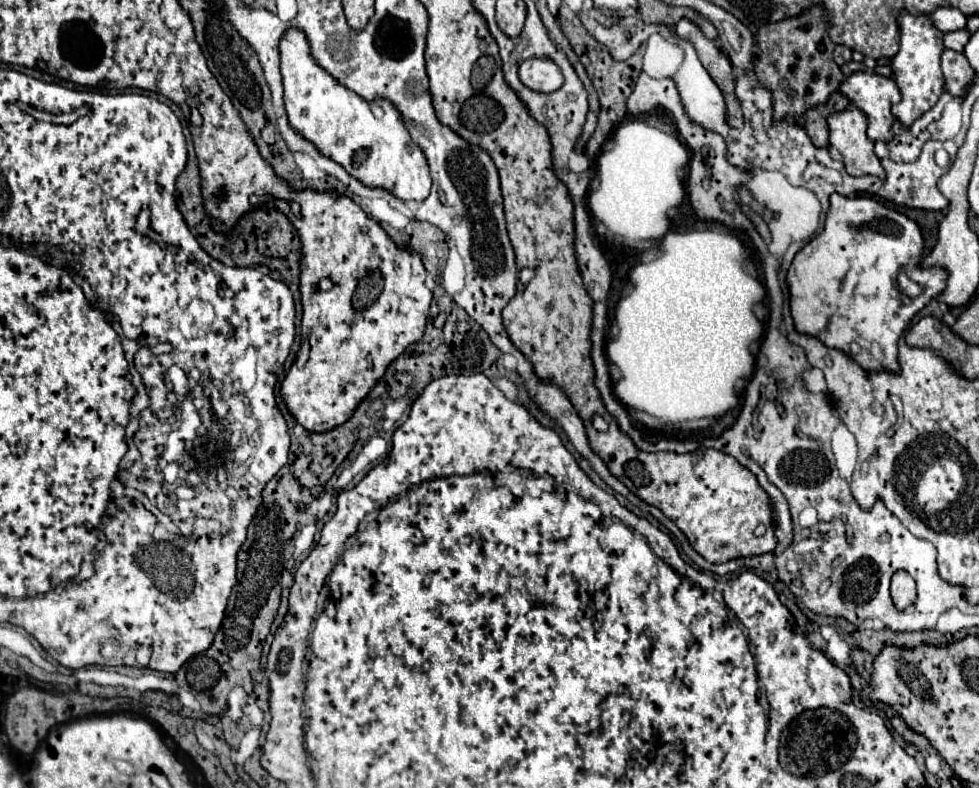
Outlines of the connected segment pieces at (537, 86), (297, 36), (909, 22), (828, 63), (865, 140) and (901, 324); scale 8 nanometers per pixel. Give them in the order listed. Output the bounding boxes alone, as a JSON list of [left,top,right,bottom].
[[519,57,563,93],[279,27,431,201],[891,11,943,125],[757,7,843,121],[827,105,885,179],[787,193,947,373]]

